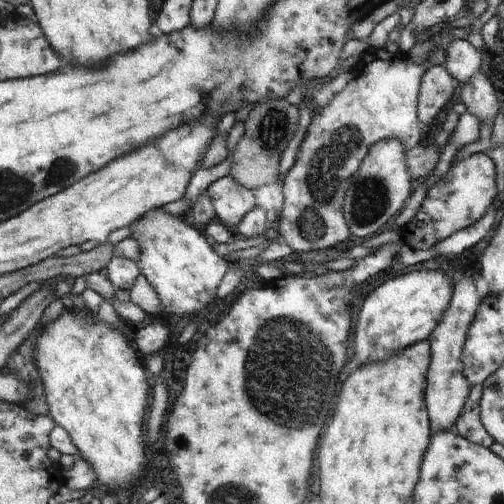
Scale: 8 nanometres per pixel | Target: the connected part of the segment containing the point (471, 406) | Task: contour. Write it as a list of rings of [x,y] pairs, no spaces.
[[[476,384],[471,387],[468,400],[464,403],[464,408],[454,424],[454,431],[464,440],[472,441],[473,443],[489,447],[494,444],[492,436],[486,432],[480,420],[480,399],[482,385]]]

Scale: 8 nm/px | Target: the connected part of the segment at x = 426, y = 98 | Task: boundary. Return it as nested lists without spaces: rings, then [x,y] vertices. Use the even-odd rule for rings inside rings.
[[[430,66],[424,72],[417,98],[420,122],[431,128],[440,110],[451,100],[456,85],[455,78],[443,66]]]

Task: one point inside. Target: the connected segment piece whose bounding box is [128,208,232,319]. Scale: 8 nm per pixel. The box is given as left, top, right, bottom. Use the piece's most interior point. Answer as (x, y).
(185, 271)

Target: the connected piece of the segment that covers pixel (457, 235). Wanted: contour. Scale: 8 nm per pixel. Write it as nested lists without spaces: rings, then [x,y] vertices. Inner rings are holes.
[[[491,208],[476,224],[472,224],[460,232],[455,232],[446,238],[446,240],[439,240],[434,250],[439,254],[460,254],[464,250],[468,250],[470,246],[476,246],[480,240],[484,240],[486,236],[491,234],[496,220],[496,212]]]

